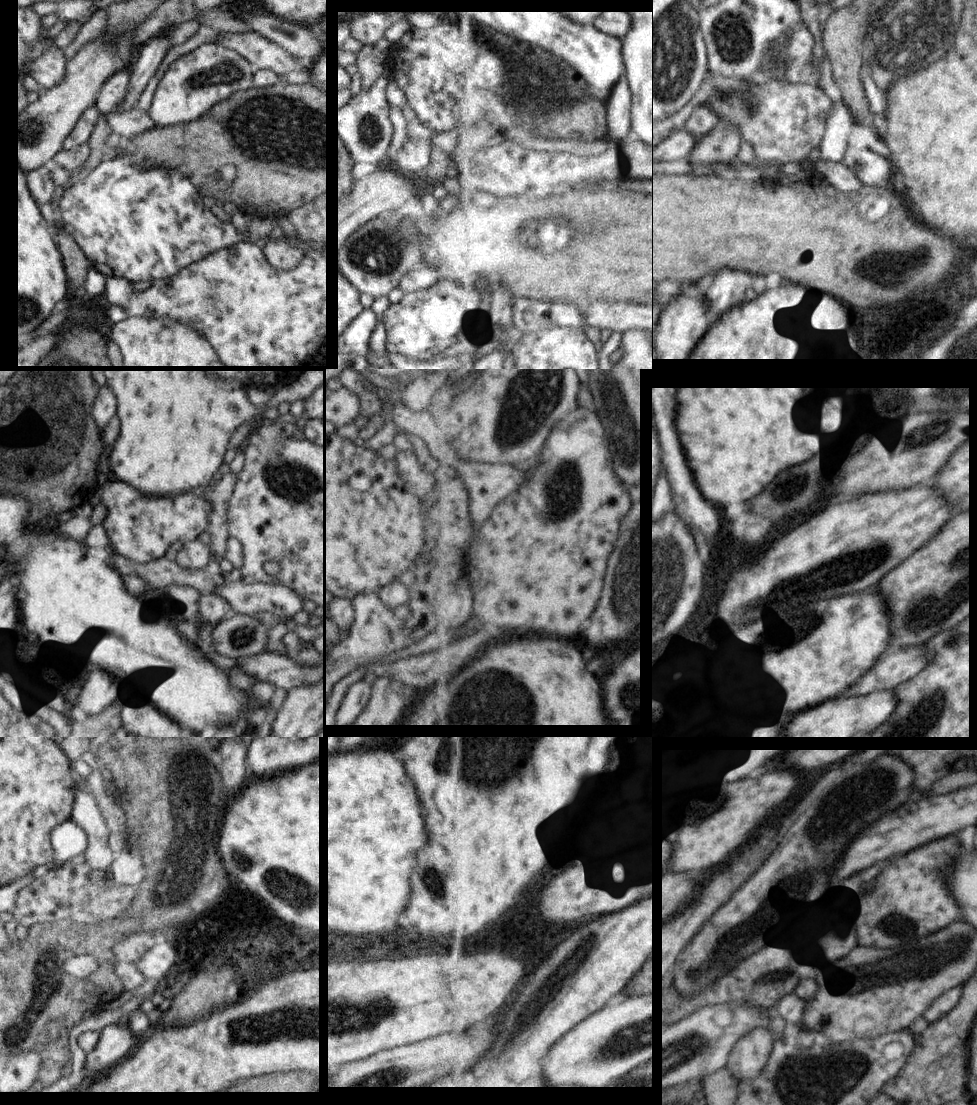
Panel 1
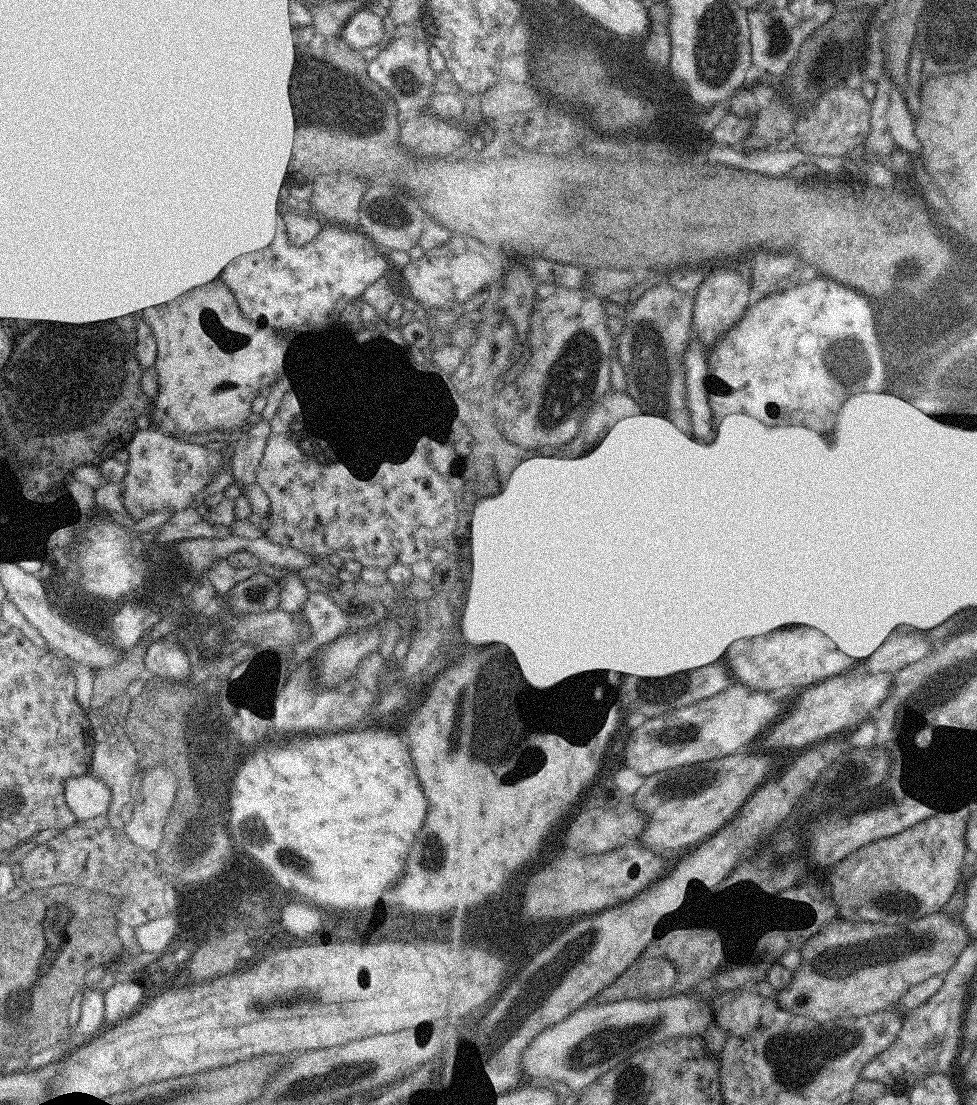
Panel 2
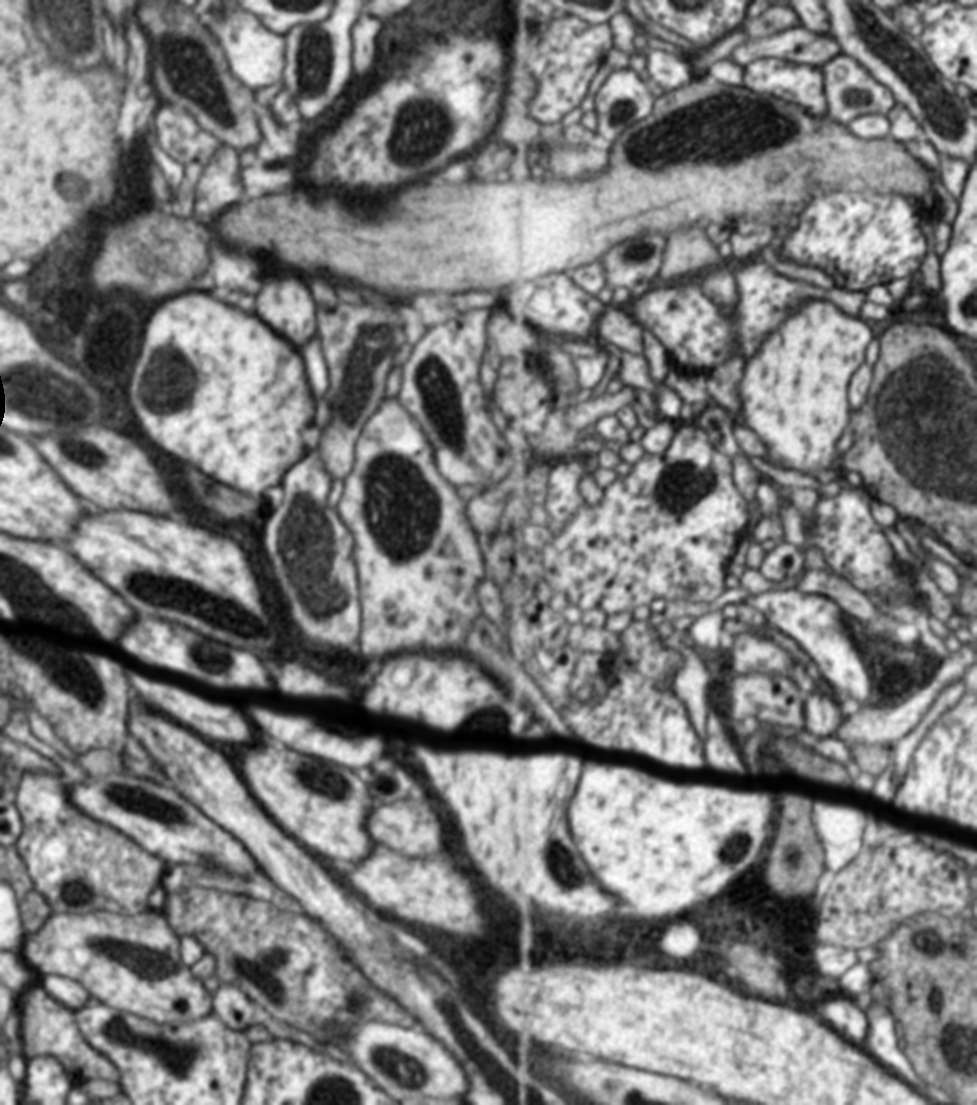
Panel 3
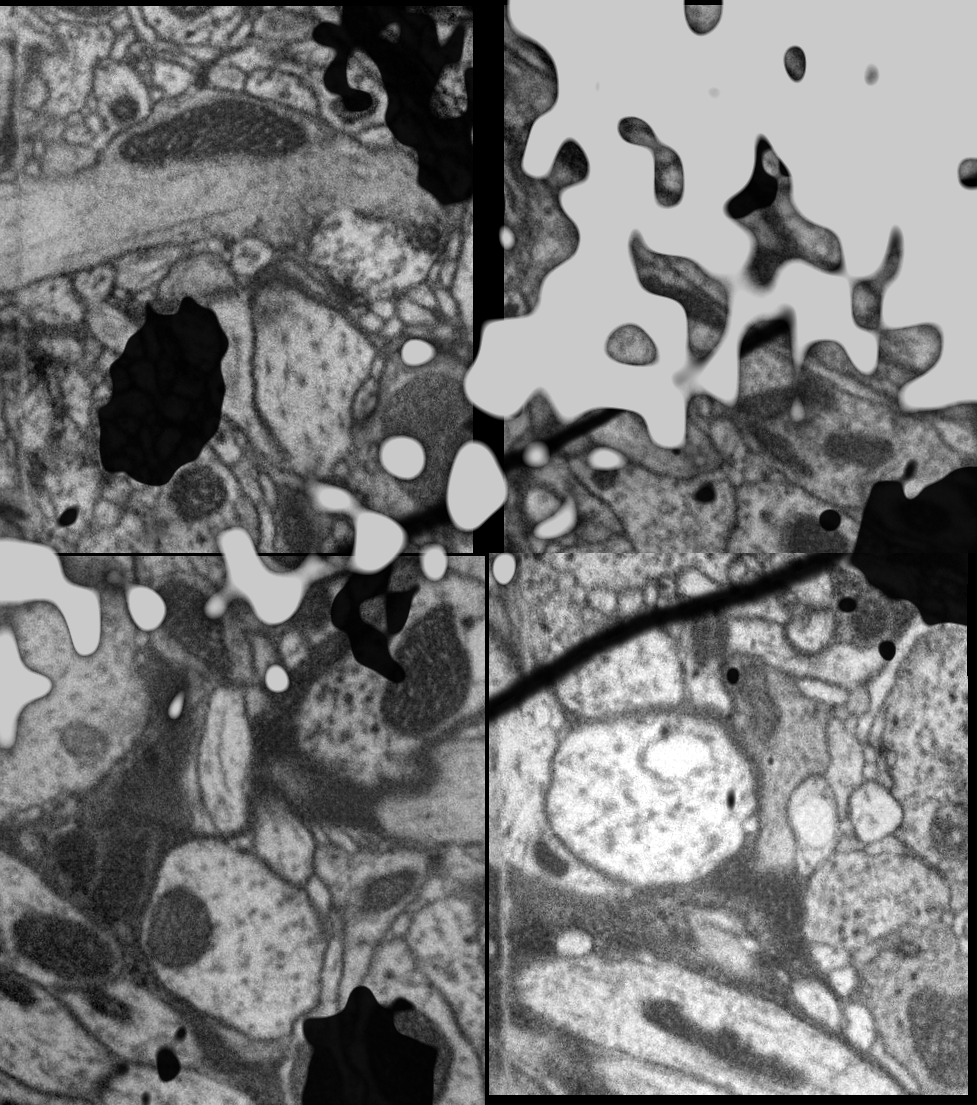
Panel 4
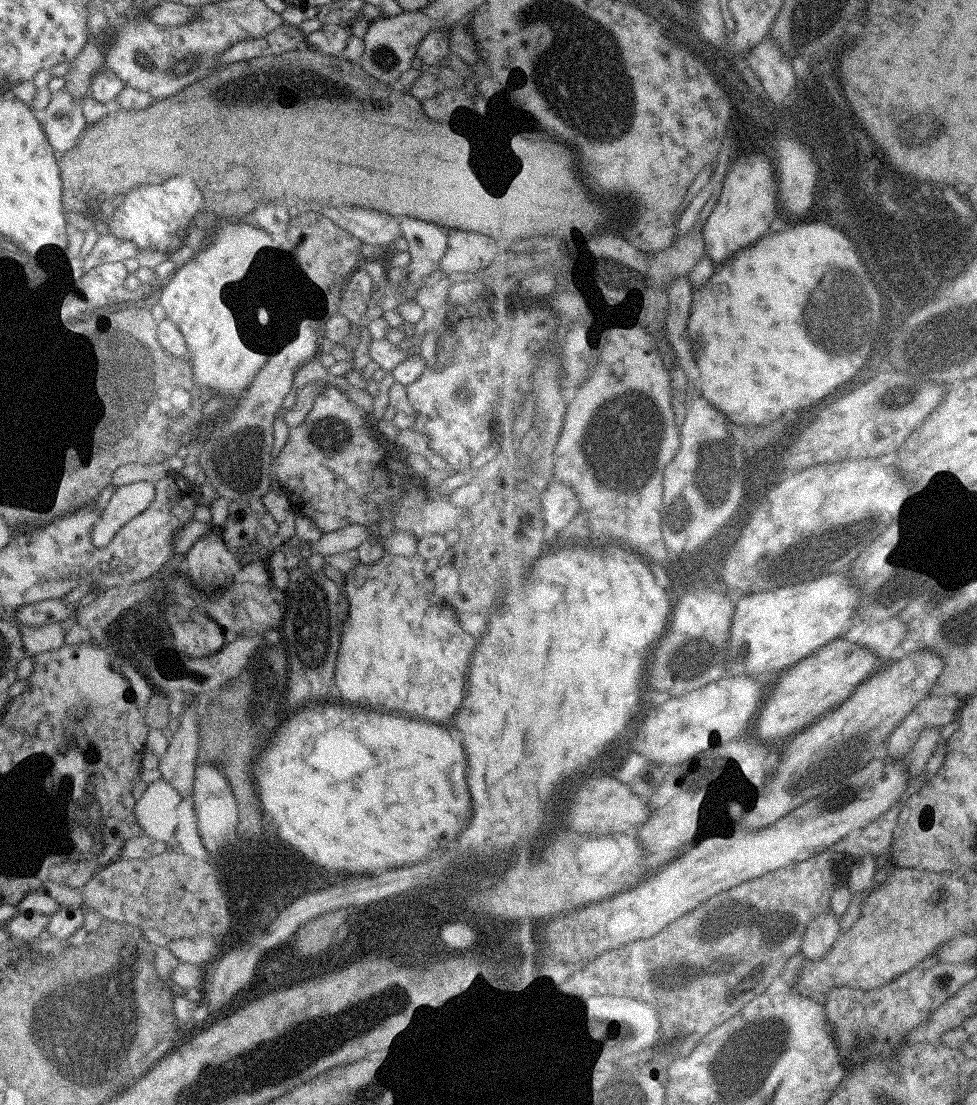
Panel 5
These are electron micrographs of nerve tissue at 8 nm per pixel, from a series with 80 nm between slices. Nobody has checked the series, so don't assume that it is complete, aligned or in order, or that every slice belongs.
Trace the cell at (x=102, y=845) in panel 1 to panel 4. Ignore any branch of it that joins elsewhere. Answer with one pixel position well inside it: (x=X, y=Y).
(x=846, y=753)

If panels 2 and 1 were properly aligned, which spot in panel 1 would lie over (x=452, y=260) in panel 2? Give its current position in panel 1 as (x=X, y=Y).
(x=426, y=303)

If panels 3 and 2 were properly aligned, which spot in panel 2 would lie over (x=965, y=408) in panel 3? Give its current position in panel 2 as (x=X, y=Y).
(x=43, y=351)

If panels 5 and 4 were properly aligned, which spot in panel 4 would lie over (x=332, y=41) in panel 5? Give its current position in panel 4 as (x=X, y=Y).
(x=178, y=81)

